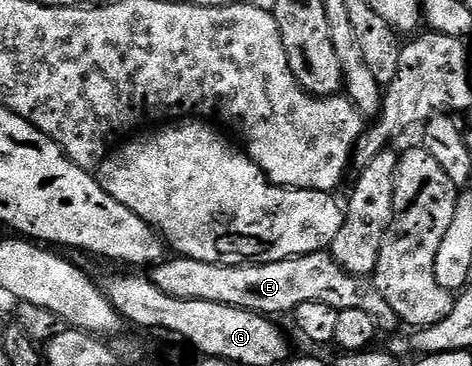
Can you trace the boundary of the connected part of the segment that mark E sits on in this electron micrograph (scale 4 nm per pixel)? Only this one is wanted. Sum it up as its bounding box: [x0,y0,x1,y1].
[152,249,400,332]

